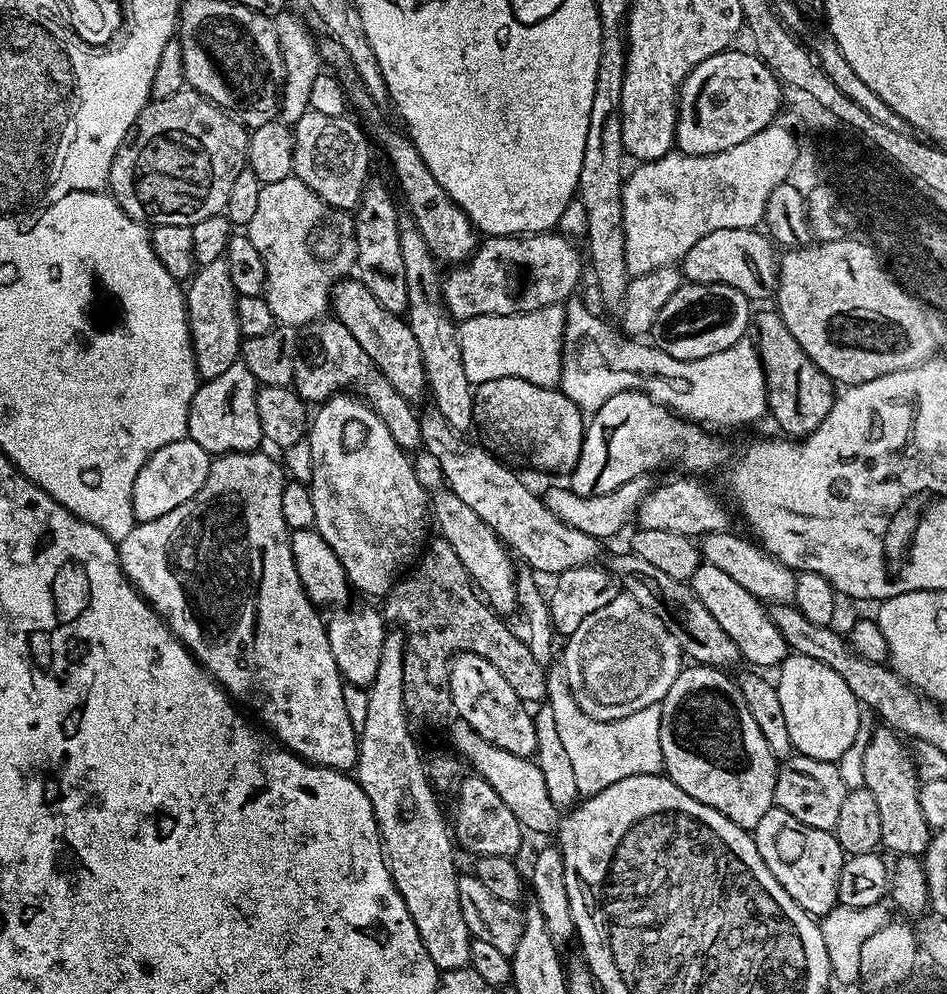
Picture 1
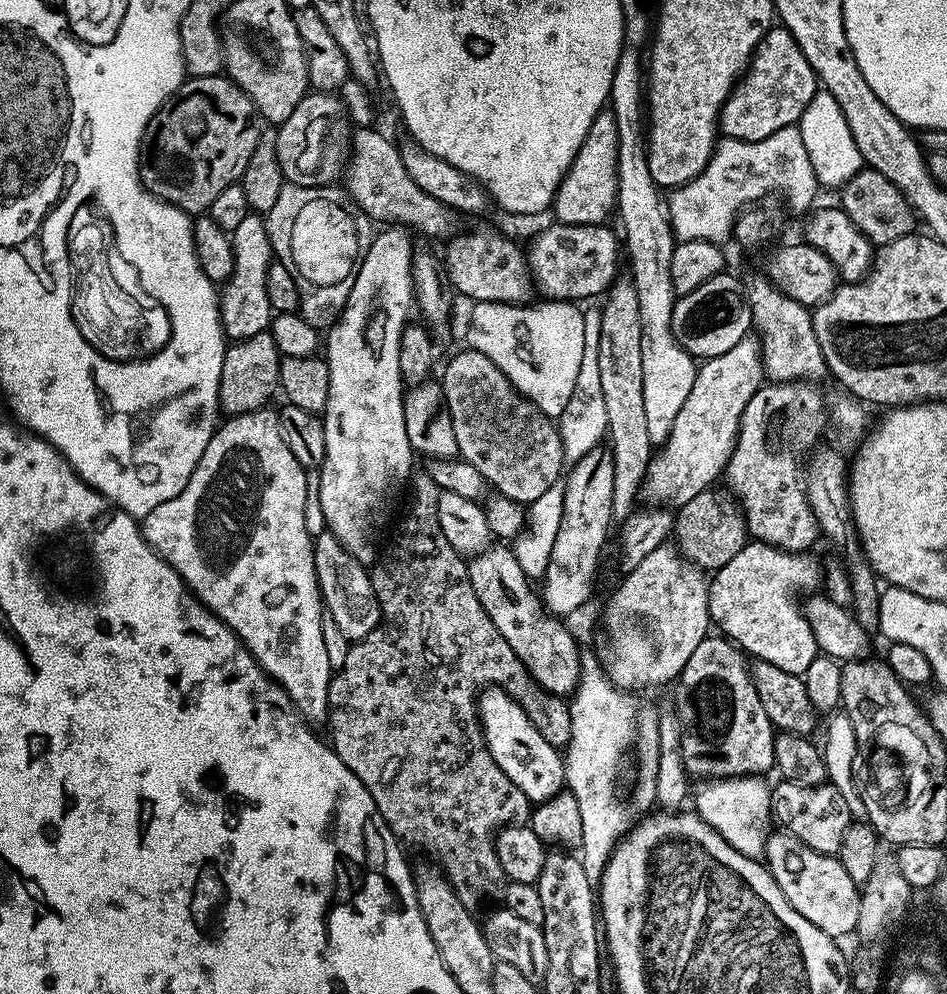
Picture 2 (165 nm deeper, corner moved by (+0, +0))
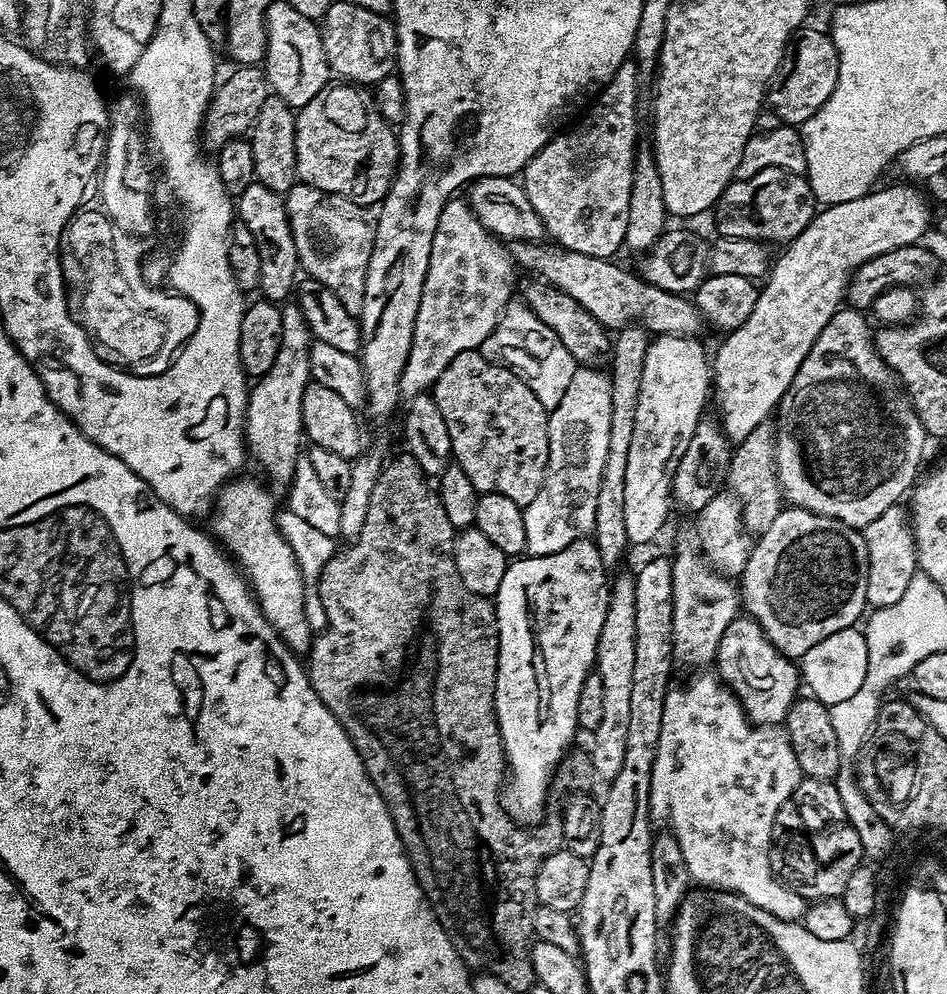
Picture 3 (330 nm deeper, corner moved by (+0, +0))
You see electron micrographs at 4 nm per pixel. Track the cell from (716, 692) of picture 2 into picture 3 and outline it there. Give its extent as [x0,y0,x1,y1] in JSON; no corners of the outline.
[714,614,802,726]

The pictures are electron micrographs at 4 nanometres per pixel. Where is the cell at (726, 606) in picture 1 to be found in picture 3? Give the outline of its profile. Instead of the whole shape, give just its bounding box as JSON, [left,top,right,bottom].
[738,506,868,661]

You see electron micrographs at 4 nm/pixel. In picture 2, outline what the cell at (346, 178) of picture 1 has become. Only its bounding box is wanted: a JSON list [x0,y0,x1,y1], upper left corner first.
[344,126,458,239]

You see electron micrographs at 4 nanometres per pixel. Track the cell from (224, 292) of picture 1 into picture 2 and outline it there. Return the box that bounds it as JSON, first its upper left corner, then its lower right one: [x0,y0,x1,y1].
[219,214,274,341]

